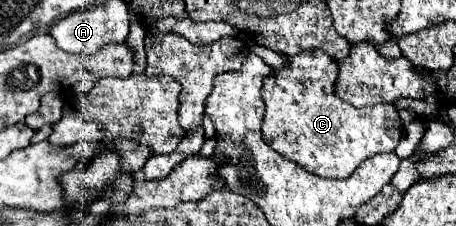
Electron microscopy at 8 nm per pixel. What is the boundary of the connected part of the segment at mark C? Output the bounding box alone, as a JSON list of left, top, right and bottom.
[262,50,402,178]

